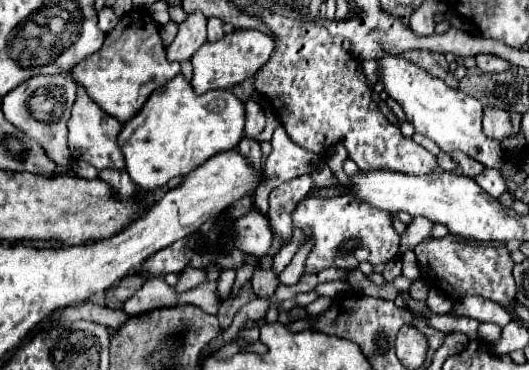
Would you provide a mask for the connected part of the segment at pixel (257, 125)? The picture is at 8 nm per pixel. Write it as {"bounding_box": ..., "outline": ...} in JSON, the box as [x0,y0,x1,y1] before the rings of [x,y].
{"bounding_box":[245,100,265,138],"outline":[[[247,100],[247,102],[245,102],[245,108],[247,108],[245,136],[247,136],[247,138],[255,138],[255,136],[265,128],[263,108],[261,108],[257,102],[253,102],[253,100]]]}

